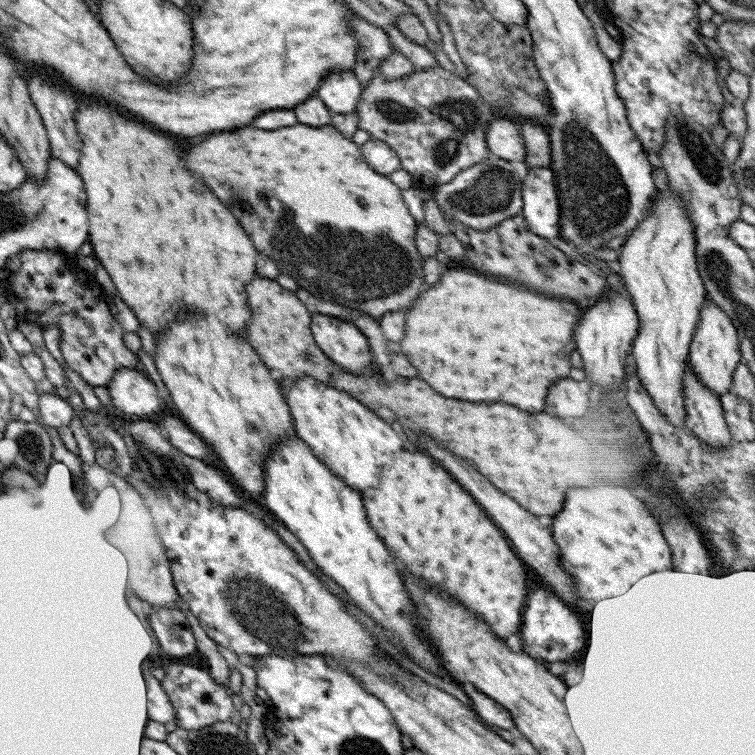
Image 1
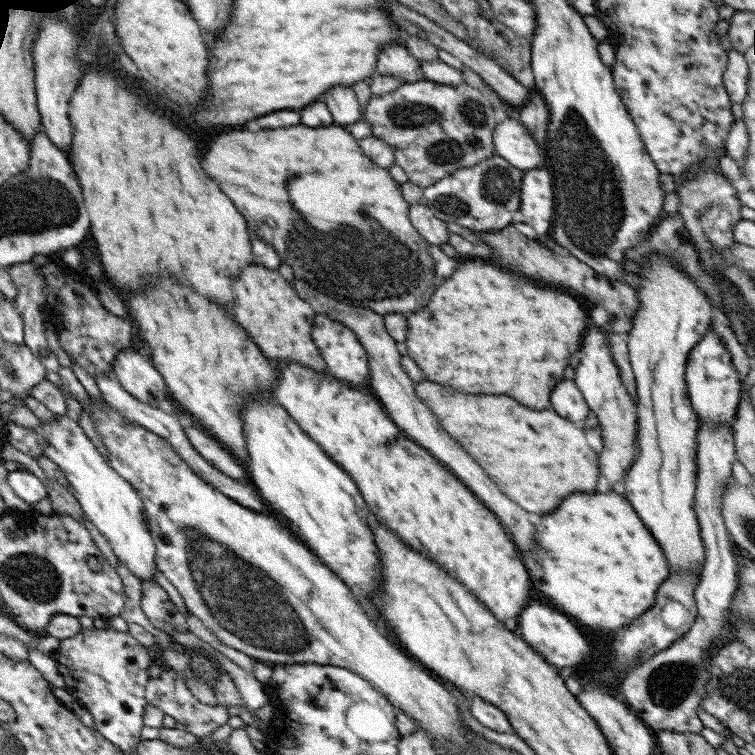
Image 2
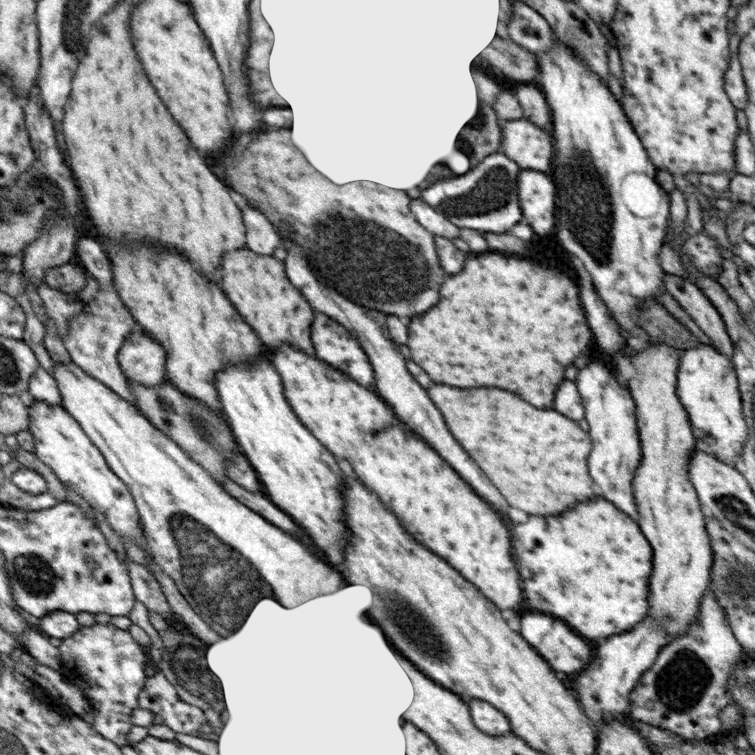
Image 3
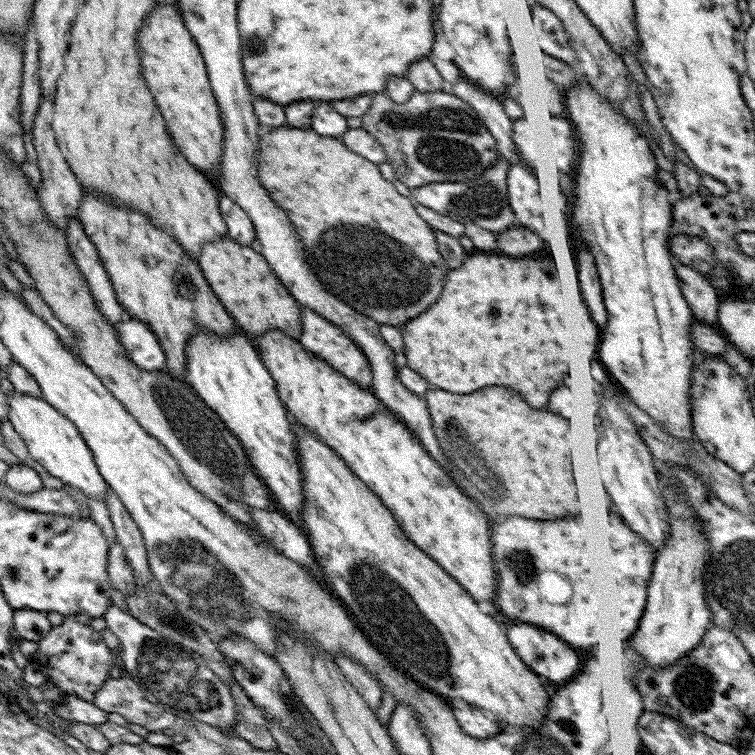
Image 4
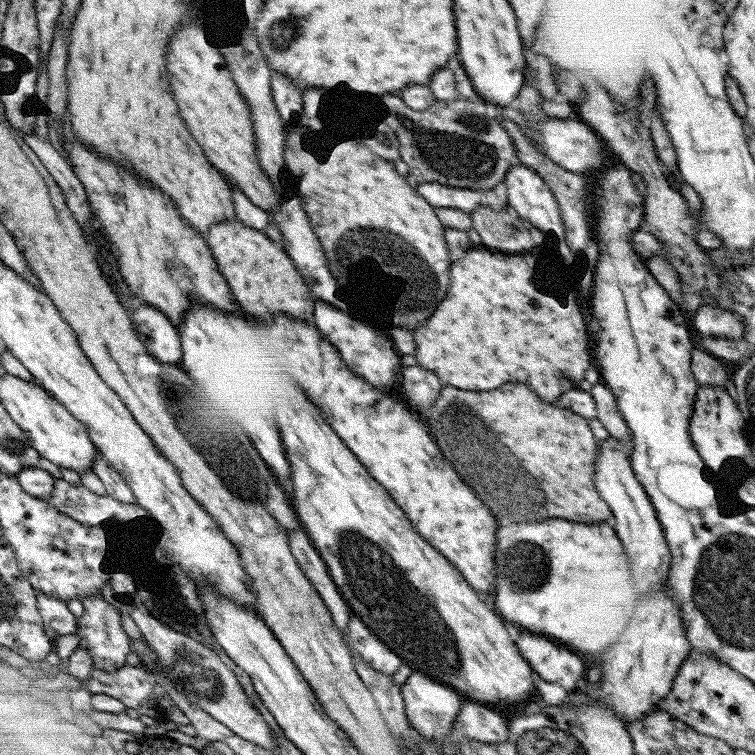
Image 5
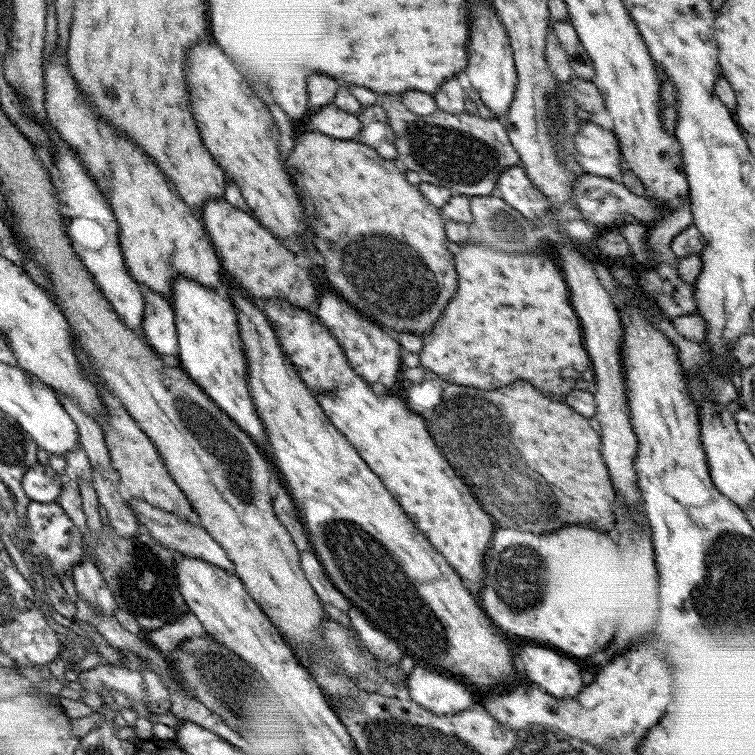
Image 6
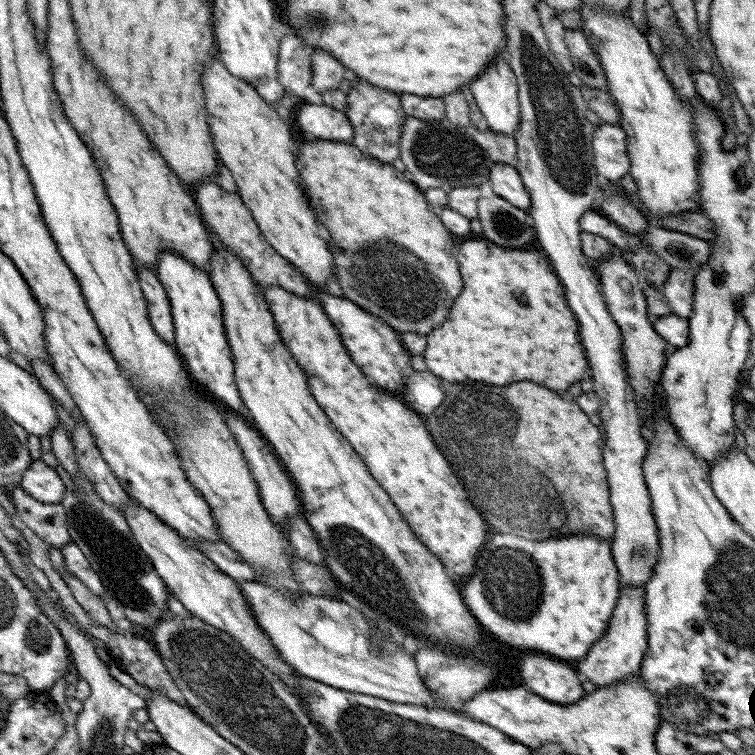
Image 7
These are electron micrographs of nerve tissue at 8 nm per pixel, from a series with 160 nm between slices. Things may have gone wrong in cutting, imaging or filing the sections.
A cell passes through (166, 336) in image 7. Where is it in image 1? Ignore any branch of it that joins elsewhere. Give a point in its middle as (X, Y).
(132, 395)

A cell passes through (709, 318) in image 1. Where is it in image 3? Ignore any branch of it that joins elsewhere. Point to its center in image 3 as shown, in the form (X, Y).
(708, 387)

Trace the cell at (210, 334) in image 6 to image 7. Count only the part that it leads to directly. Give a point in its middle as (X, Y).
(197, 311)

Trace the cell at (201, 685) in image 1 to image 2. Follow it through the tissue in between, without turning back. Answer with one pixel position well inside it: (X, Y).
(169, 692)

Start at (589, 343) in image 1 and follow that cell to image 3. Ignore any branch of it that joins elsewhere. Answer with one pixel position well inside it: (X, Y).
(615, 435)

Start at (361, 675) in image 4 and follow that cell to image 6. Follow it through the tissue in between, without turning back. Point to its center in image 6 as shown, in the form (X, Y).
(384, 649)

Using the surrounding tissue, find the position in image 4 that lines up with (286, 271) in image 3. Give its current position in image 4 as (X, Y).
(272, 273)

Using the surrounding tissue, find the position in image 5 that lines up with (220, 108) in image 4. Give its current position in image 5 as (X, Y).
(235, 106)

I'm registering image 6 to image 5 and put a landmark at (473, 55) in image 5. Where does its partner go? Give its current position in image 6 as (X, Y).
(473, 55)

